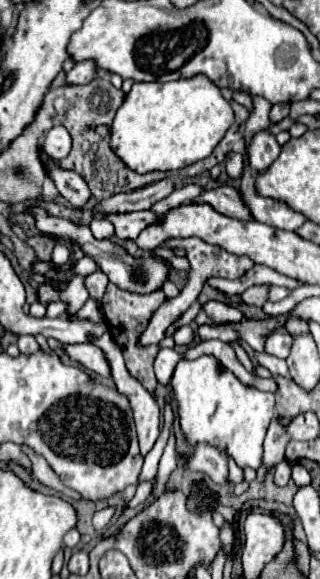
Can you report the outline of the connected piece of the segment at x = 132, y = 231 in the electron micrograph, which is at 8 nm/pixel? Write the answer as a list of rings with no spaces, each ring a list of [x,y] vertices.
[[[142,210],[142,212],[130,212],[130,214],[110,214],[106,216],[114,228],[116,236],[120,240],[136,240],[136,236],[148,228],[148,224],[160,224],[160,216],[154,214],[152,210]]]

